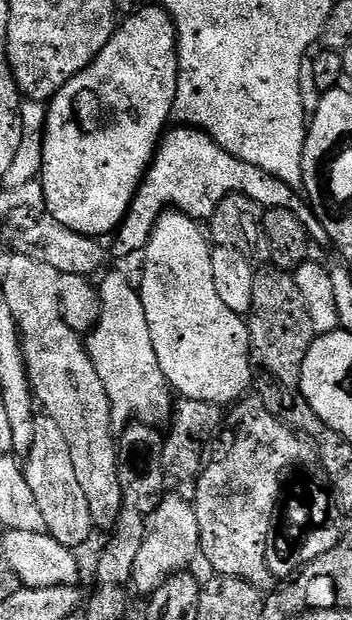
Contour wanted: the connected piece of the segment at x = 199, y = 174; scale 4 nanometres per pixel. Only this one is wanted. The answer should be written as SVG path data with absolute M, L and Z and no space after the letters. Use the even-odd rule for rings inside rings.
M174 126L159 140L158 148L154 152L154 160L142 177L142 184L138 187L133 202L130 203L128 214L116 229L116 235L113 237L115 254L130 256L133 252L141 253L146 243L150 241L150 232L164 210L177 210L186 216L191 216L193 220L206 222L226 196L247 196L252 198L252 202L261 204L263 209L292 210L292 214L296 214L296 218L304 222L315 245L330 244L320 218L300 195L298 188L288 186L280 178L260 170L260 166L252 166L236 158L231 152L221 148L201 128Z

